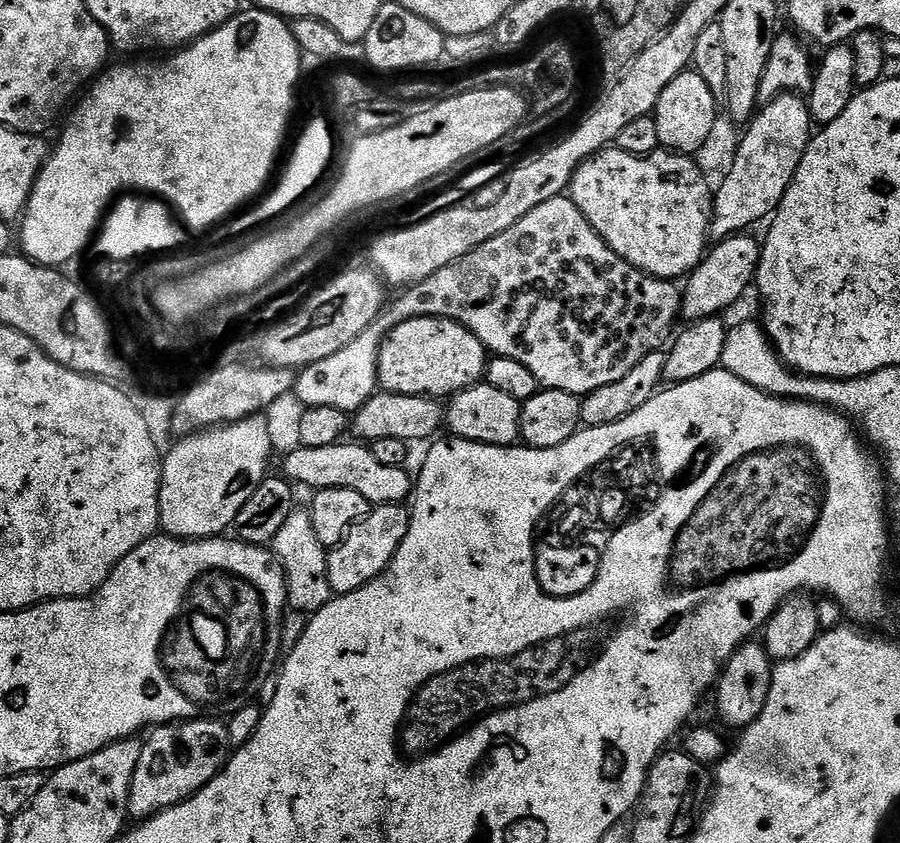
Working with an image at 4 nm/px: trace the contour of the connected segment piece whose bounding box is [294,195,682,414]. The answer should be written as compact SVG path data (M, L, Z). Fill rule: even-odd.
M567 195L550 198L550 202L542 202L542 206L530 210L522 222L510 226L506 234L490 238L490 242L478 246L478 250L430 274L430 278L405 287L397 300L389 299L380 316L374 318L350 346L342 346L338 354L330 354L330 358L322 358L322 362L299 369L294 396L301 400L304 408L334 406L354 414L378 391L380 347L394 326L410 322L410 318L433 316L453 320L470 330L493 357L505 356L522 362L544 388L583 398L602 386L610 386L610 382L618 382L618 378L626 378L646 354L661 351L673 339L672 327L681 319L682 292L676 286L673 281L630 266L630 262L614 254Z

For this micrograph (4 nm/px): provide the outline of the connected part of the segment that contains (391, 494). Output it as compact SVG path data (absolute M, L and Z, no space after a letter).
M341 442L334 446L293 447L294 450L284 460L283 475L293 485L305 484L311 490L350 489L355 490L374 506L405 503L413 493L414 480L403 467L385 466L375 458L371 447L351 442Z

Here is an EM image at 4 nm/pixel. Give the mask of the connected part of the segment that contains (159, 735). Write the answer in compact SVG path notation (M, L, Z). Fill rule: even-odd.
M220 718L202 720L186 720L174 724L161 724L151 729L152 737L143 741L138 766L134 770L134 778L128 799L128 814L133 821L149 820L162 810L174 807L183 800L188 800L206 787L230 759L230 743L228 725Z

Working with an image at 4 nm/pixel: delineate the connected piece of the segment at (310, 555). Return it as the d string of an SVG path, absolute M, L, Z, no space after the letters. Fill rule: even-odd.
M298 508L292 512L286 524L275 536L272 550L284 568L287 582L289 609L314 614L333 599L334 593L329 585L328 558L325 548L318 542L307 511Z

